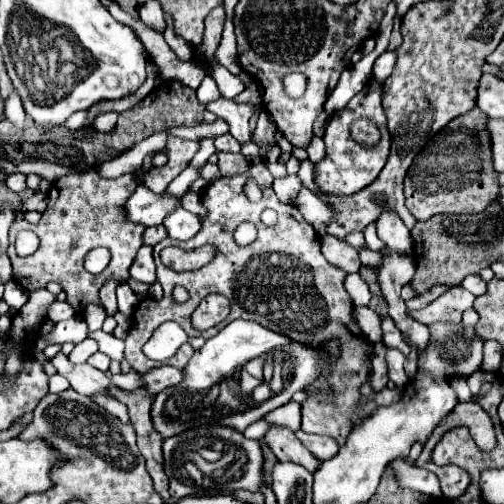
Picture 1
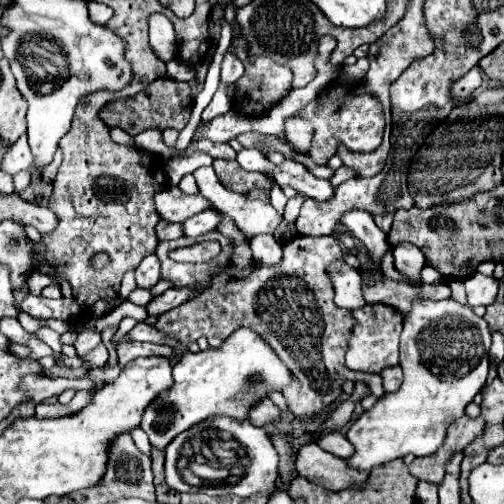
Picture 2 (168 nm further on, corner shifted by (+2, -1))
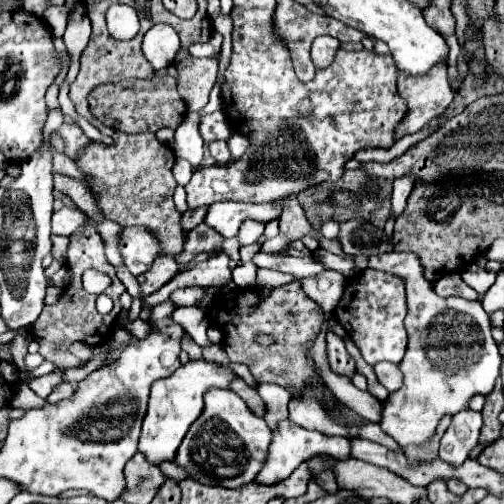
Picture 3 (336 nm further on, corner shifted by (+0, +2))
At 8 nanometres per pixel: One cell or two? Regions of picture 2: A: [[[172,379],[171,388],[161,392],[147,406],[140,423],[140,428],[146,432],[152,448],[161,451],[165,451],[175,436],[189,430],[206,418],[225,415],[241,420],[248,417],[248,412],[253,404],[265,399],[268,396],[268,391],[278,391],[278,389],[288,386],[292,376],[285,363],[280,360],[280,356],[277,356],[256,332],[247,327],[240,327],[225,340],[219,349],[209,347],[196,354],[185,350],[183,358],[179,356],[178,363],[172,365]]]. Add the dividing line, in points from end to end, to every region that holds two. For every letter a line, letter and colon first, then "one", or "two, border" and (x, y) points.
A: one

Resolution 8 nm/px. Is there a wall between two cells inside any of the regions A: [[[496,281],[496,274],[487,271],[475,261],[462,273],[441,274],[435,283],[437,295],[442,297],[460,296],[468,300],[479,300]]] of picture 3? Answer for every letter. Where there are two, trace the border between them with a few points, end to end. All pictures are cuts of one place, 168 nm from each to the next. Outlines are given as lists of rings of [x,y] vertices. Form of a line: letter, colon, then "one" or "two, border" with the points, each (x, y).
A: two, border (461, 274), (460, 276), (480, 296)

